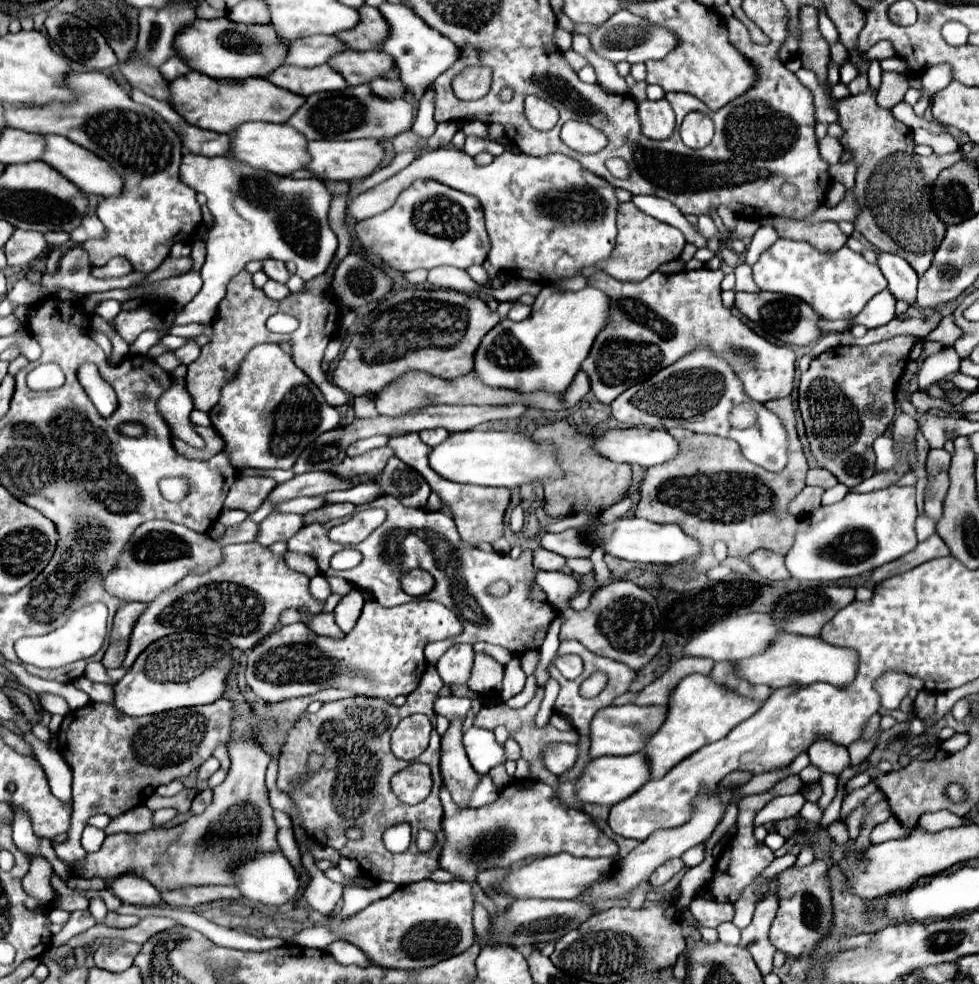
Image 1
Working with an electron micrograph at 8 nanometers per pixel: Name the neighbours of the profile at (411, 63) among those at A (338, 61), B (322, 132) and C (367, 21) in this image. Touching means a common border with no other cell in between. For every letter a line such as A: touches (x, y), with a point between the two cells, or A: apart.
A: touches (387, 54)
B: touches (410, 102)
C: touches (387, 27)

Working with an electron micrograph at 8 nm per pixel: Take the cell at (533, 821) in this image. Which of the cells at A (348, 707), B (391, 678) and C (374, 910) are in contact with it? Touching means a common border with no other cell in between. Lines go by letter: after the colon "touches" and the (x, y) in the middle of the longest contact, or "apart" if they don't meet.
A: touches (440, 825)
B: apart
C: touches (462, 880)

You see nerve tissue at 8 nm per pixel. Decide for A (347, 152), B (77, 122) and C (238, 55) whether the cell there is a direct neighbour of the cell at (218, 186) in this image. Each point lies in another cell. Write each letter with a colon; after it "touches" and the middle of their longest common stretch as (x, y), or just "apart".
A: touches (318, 178)
B: touches (181, 179)
C: apart

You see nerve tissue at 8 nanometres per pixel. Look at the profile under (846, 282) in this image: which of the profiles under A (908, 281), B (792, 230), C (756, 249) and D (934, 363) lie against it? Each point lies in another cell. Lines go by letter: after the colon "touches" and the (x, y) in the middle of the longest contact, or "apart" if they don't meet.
A: touches (883, 274)
B: touches (811, 245)
C: touches (763, 252)
D: apart

